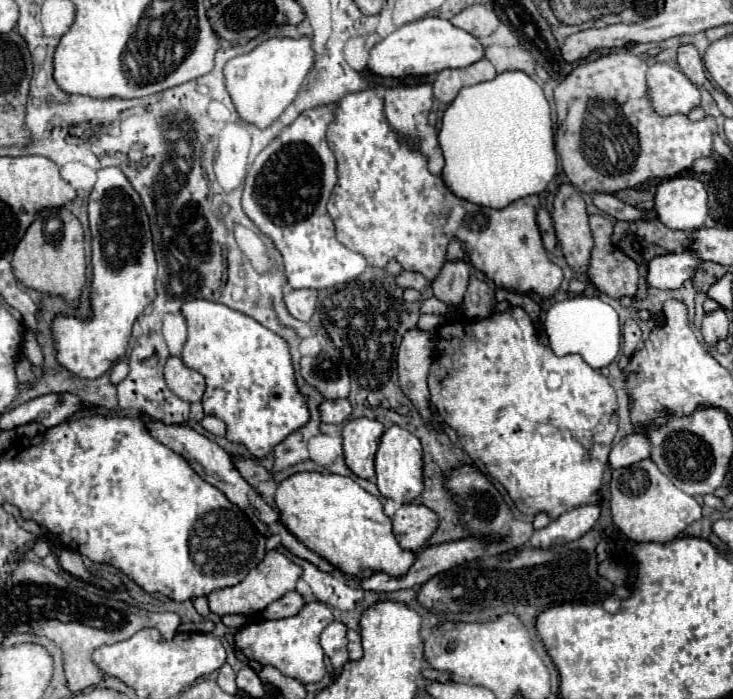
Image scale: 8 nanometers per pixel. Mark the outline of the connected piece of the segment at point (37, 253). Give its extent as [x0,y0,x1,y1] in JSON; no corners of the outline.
[11,208,85,304]

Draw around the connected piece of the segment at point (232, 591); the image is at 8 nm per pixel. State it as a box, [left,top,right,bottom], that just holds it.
[207,550,301,616]

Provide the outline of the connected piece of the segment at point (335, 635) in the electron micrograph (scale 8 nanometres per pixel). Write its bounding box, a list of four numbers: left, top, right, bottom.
[321,622,349,674]

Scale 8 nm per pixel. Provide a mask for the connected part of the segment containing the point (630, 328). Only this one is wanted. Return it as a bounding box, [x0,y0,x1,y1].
[622,319,642,357]

